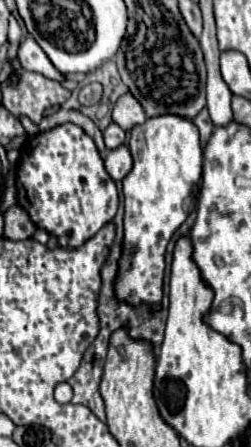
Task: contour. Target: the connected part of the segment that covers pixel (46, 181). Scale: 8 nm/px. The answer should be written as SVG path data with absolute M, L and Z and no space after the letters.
M62 124L26 140L16 164L16 204L22 206L30 220L58 240L60 248L80 248L100 228L104 228L118 210L118 190L104 168L104 160L94 140L76 124Z

